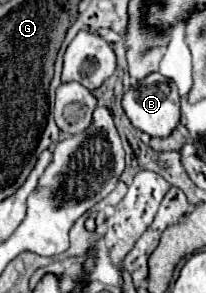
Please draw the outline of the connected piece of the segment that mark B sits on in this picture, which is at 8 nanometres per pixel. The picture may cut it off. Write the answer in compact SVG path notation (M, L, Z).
M153 72L149 74L147 78L135 82L125 94L123 94L123 100L121 100L121 106L127 114L127 118L131 120L131 124L141 130L141 132L147 132L149 136L159 136L159 138L165 138L173 132L173 128L179 124L179 118L181 118L181 112L179 112L179 94L177 94L177 86L167 80L165 76Z

